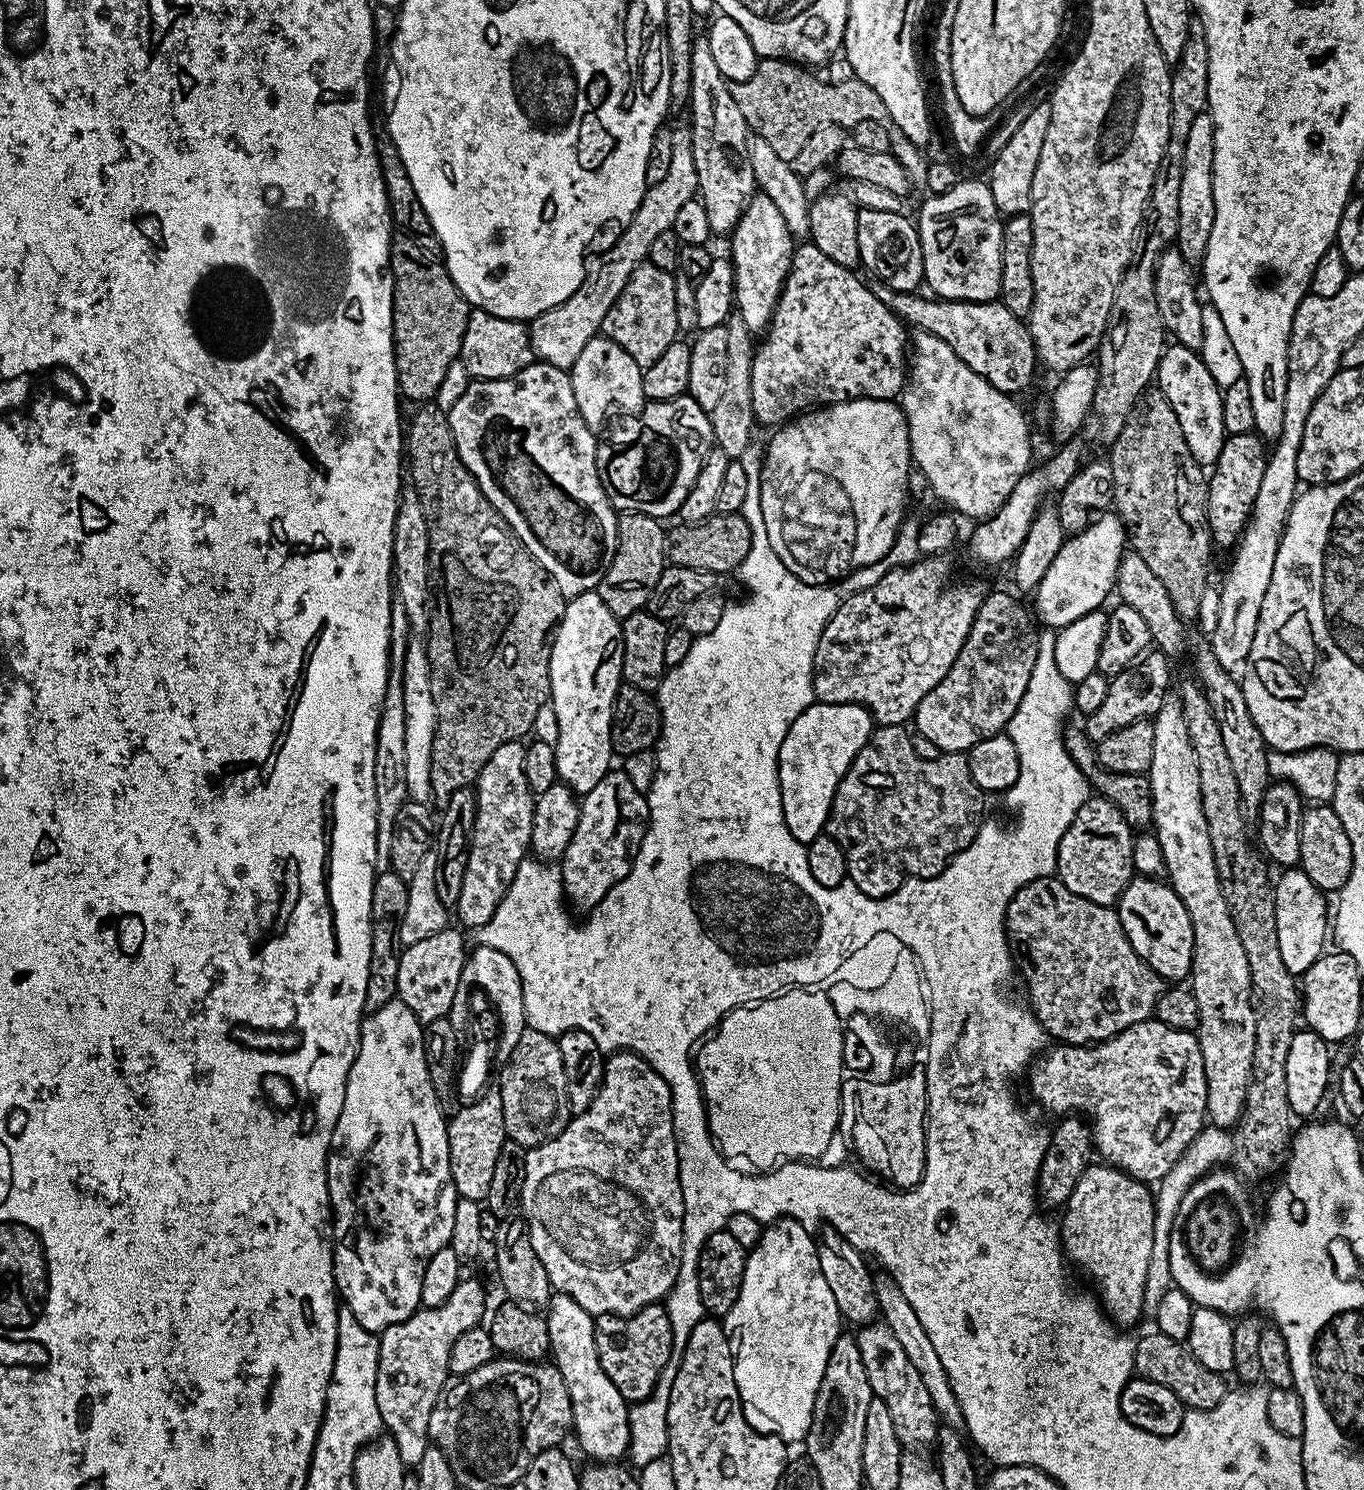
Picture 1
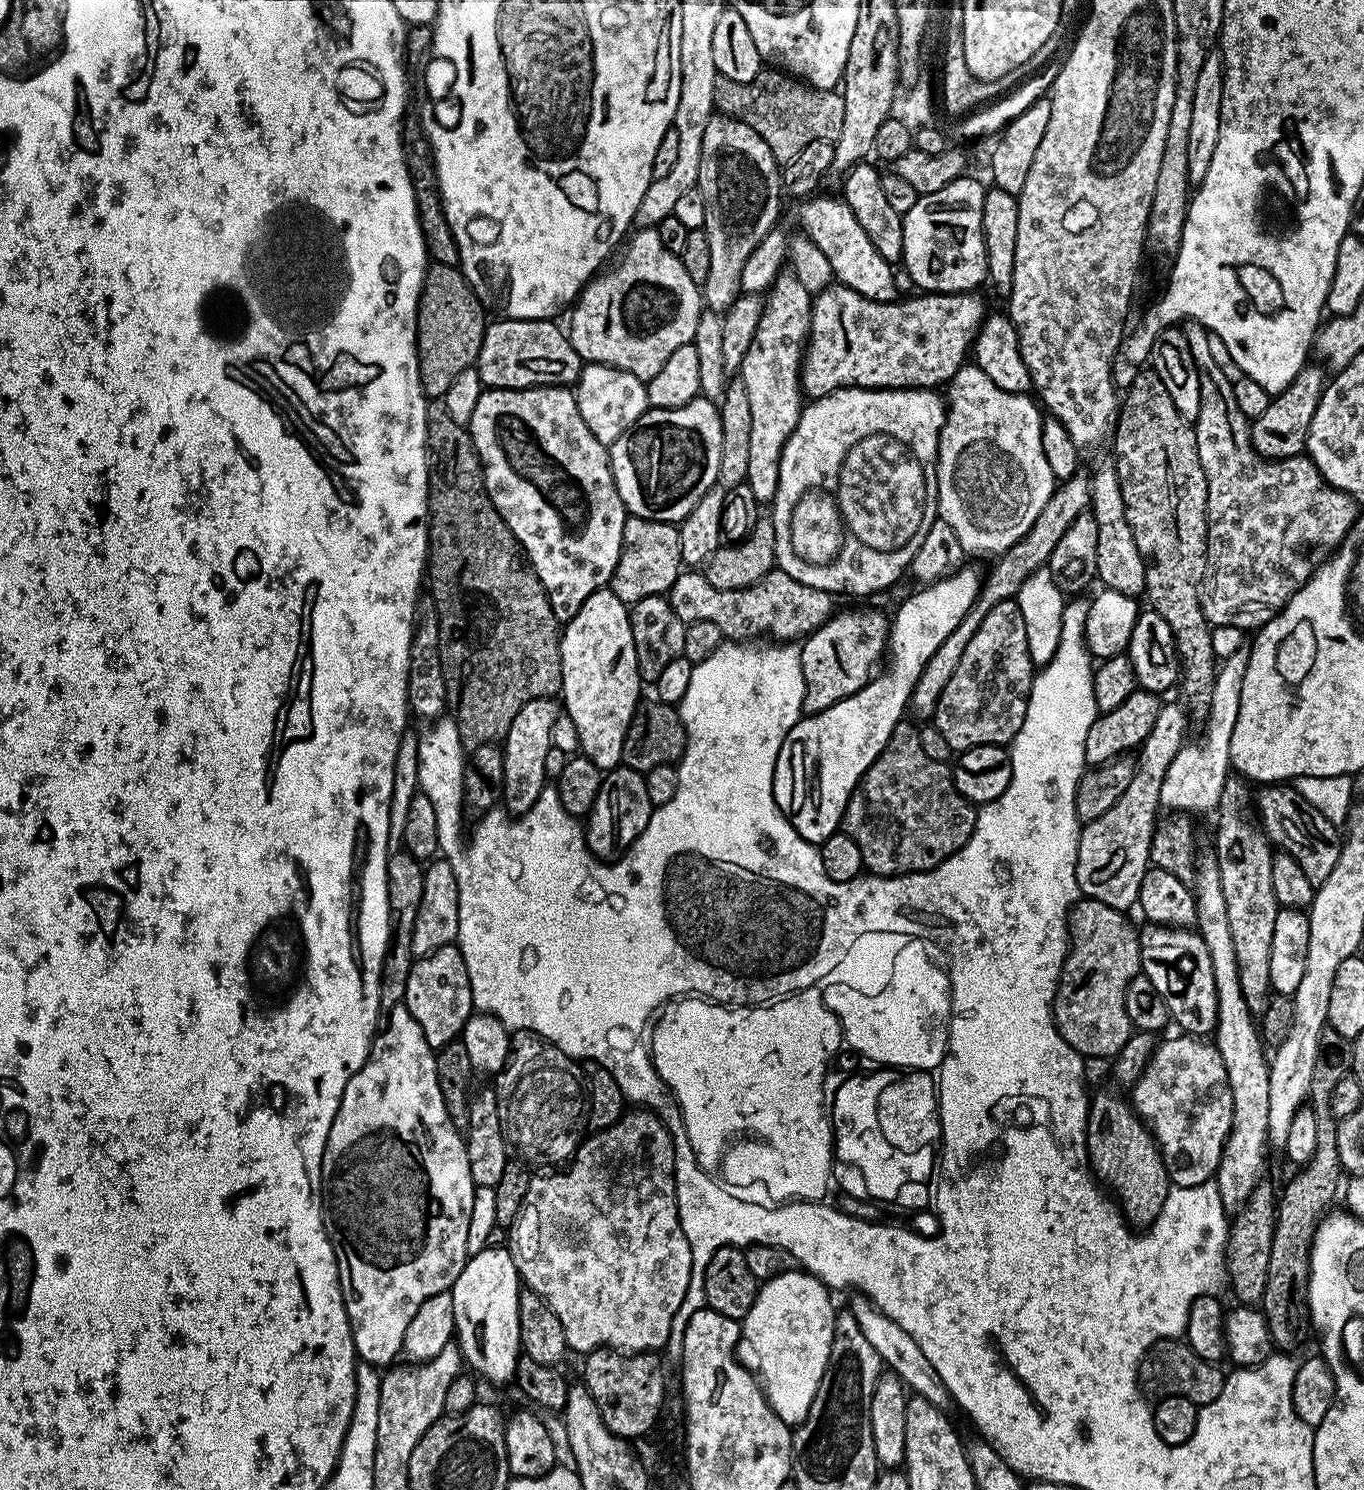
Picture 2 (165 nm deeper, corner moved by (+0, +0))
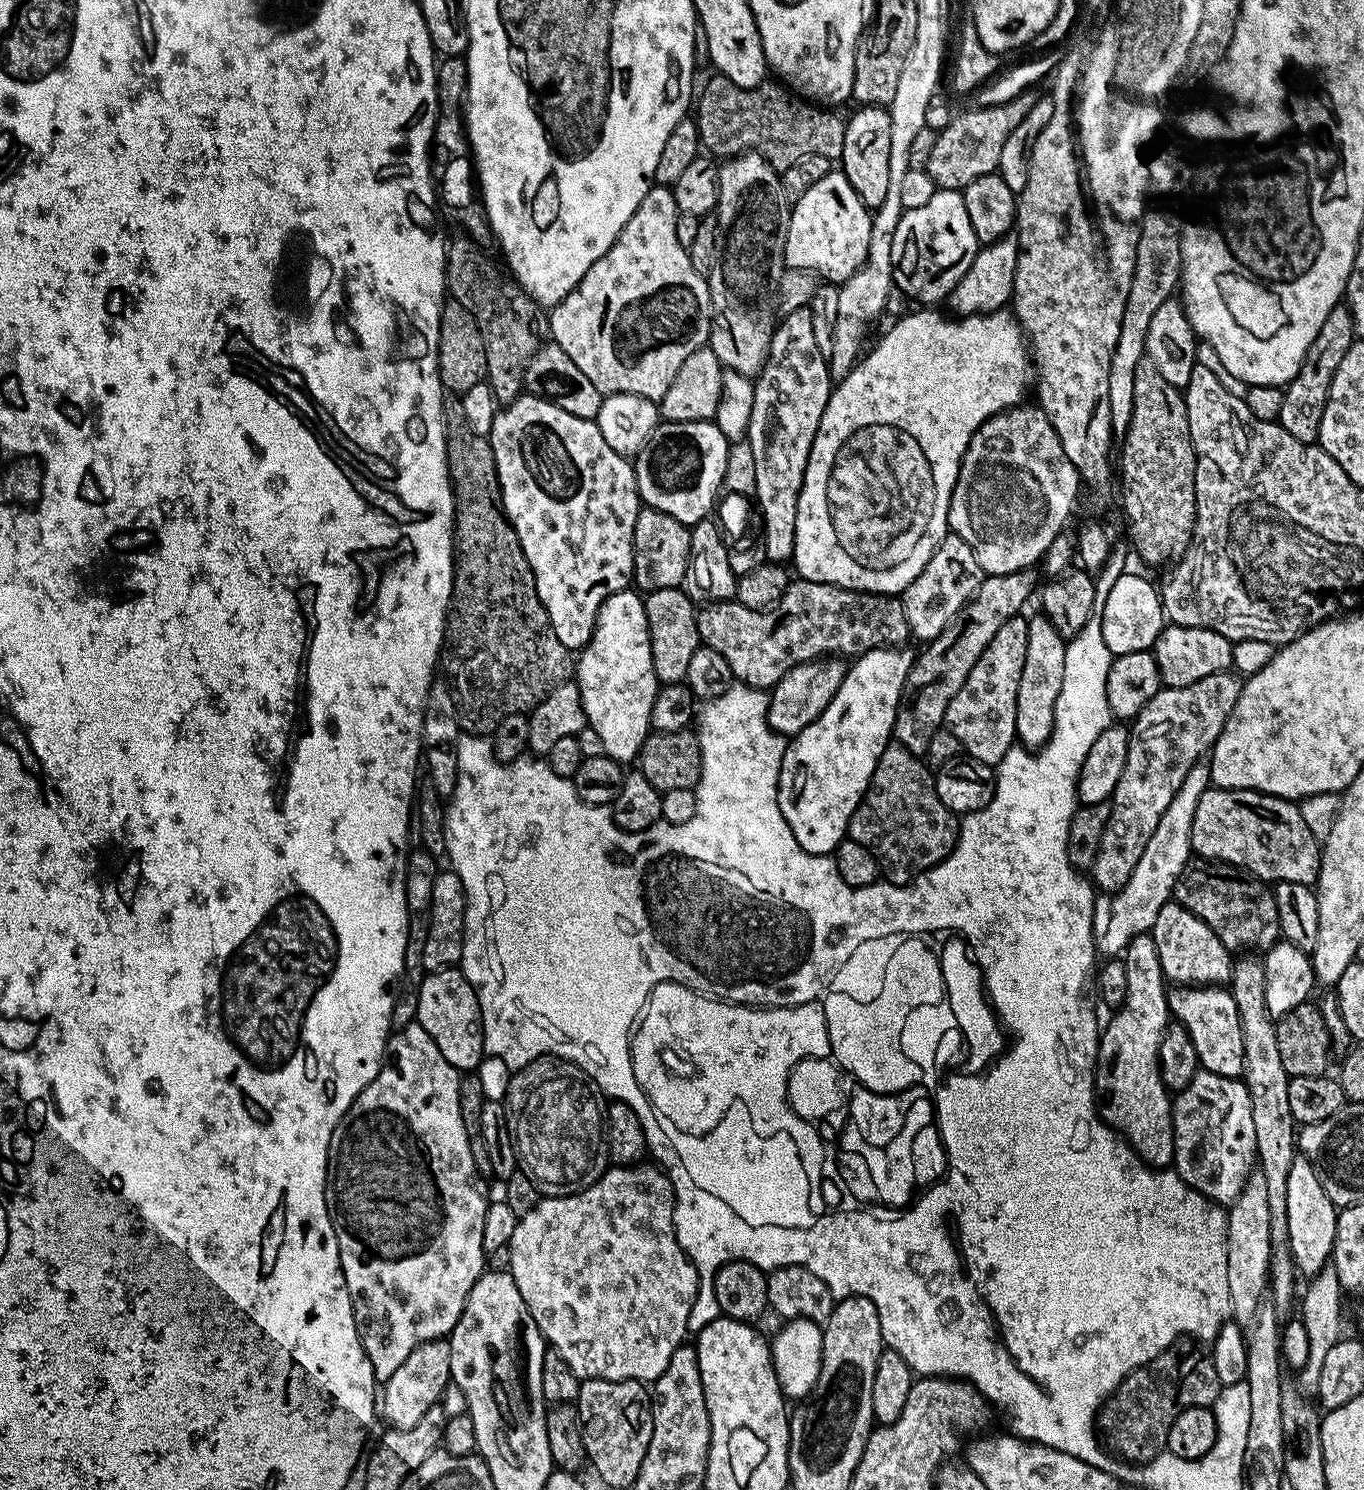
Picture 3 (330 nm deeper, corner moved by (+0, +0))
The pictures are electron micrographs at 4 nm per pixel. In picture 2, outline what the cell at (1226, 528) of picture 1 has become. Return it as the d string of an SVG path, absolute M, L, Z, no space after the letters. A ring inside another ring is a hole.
M1309 362L1296 375L1296 380L1286 390L1273 395L1270 406L1256 420L1251 421L1252 449L1266 460L1285 460L1299 456L1308 447L1310 422L1314 422L1314 410L1326 387L1325 369L1319 363Z

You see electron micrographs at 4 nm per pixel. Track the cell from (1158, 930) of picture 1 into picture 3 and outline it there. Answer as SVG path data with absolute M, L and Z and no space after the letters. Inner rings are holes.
M1176 986L1168 992L1169 1013L1188 1031L1199 1067L1226 1078L1244 1074L1242 1022L1231 991L1224 986Z

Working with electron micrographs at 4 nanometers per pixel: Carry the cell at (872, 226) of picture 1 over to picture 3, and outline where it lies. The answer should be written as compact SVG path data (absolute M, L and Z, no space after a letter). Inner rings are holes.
M860 106L842 128L839 163L842 171L854 186L854 194L875 210L886 202L886 190L890 190L890 114L884 106Z

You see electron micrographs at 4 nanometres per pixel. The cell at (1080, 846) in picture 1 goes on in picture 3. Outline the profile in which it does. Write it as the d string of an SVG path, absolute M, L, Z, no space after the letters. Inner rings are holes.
M1232 670L1215 672L1206 678L1198 678L1198 682L1190 686L1161 687L1160 692L1154 694L1154 698L1150 698L1150 702L1146 702L1139 716L1135 717L1128 738L1130 750L1126 758L1126 770L1122 770L1122 778L1118 778L1118 786L1110 801L1112 806L1110 822L1106 822L1106 830L1098 846L1098 854L1090 869L1090 876L1093 876L1091 879L1101 893L1119 892L1122 886L1126 886L1130 874L1134 874L1134 866L1138 866L1138 858L1142 858L1142 850L1146 850L1146 842L1150 842L1154 830L1158 830L1158 822L1166 806L1174 802L1174 794L1178 794L1178 786L1182 786L1186 774L1190 774L1192 767L1209 755L1218 734L1226 726L1226 718L1230 718L1230 710L1234 710L1234 702L1238 702L1241 687L1241 677Z

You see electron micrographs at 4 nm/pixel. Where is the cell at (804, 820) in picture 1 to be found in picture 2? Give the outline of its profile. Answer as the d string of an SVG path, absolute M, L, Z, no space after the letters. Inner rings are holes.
M961 566L946 578L917 587L913 596L906 597L896 617L893 615L890 620L890 651L883 665L884 673L882 668L865 688L834 706L805 715L782 742L774 770L774 798L806 842L819 846L841 827L848 799L860 777L866 774L878 754L882 754L896 723L905 719L912 688L926 662L930 662L934 650L950 638L958 622L962 622L974 606L980 593L982 572L968 567Z

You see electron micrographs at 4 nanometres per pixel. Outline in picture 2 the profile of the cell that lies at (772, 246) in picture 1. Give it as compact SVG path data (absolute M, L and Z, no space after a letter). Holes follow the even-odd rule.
M777 276L763 297L762 318L738 373L738 379L746 386L746 395L750 397L750 414L754 421L754 426L750 426L747 484L754 492L754 498L764 506L771 505L778 490L780 455L790 434L794 434L794 426L798 426L800 411L806 403L800 386L800 365L812 331L813 299L813 293L808 292L796 276Z

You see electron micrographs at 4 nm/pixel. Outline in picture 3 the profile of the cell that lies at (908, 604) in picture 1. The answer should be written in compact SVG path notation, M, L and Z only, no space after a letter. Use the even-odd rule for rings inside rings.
M821 658L794 666L771 689L768 700L768 725L785 738L797 736L810 722L814 722L826 710L834 698L838 686L842 686L846 664L840 658Z

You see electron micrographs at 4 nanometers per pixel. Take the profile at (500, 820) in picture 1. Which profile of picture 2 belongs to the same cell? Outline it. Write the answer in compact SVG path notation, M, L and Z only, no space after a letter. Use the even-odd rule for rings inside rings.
M534 698L514 714L514 722L510 722L510 730L502 738L504 749L504 795L502 804L513 817L522 816L538 802L542 790L546 786L546 753L552 746L552 727L562 708L555 699Z

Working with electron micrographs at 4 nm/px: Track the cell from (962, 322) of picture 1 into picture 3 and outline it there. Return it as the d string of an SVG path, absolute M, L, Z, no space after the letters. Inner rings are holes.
M833 170L826 174L826 178L814 182L806 194L795 197L791 210L784 251L787 267L801 268L839 286L866 262L872 212L862 198L854 194L854 186L850 186L844 171Z

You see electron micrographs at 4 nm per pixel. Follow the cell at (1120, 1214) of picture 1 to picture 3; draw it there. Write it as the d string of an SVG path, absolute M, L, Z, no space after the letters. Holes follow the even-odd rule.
M1151 935L1135 936L1122 953L1126 966L1126 998L1121 1008L1111 1013L1112 1021L1103 1025L1096 1055L1096 1106L1101 1120L1127 1140L1140 1159L1153 1168L1167 1168L1176 1159L1174 1126L1172 1125L1173 1097L1160 1072L1159 1046L1170 1023L1168 992L1158 946Z

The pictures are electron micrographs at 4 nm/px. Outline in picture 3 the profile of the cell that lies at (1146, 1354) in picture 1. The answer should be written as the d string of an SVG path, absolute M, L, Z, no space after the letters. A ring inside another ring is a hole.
M1192 1338L1176 1340L1166 1346L1162 1354L1133 1370L1100 1405L1098 1432L1113 1453L1121 1452L1116 1454L1124 1458L1136 1456L1137 1465L1148 1464L1167 1449L1170 1426L1174 1426L1174 1418L1178 1418L1182 1410L1194 1406L1206 1408L1221 1399L1222 1385L1218 1382L1212 1357L1199 1346Z

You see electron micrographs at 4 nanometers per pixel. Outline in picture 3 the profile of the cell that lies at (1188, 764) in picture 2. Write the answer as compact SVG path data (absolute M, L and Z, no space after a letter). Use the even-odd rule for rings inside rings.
M1204 762L1194 765L1190 774L1186 774L1182 786L1178 786L1174 802L1166 806L1158 822L1158 830L1154 830L1150 842L1146 842L1146 850L1142 850L1142 858L1138 858L1138 866L1134 866L1134 874L1130 874L1126 886L1122 886L1119 892L1104 894L1097 899L1092 941L1101 957L1119 957L1135 936L1151 933L1154 918L1158 918L1158 910L1162 910L1162 906L1173 899L1176 884L1193 855L1194 810L1198 810L1198 798L1202 798L1202 794L1209 787L1209 765Z

